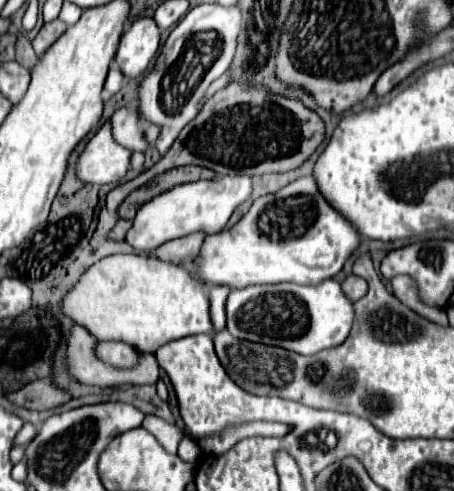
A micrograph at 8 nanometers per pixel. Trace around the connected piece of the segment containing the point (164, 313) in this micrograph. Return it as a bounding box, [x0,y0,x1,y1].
[65,255,213,353]

